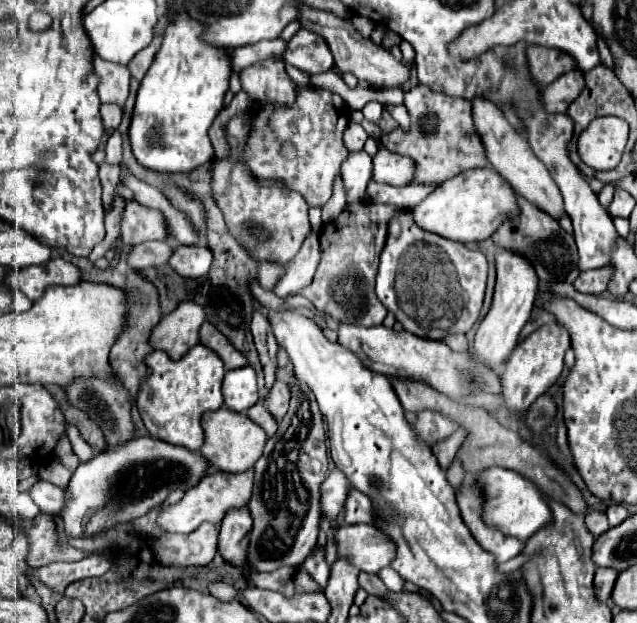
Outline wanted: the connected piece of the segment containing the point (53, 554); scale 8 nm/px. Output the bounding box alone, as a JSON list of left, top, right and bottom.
[27,514,85,568]

